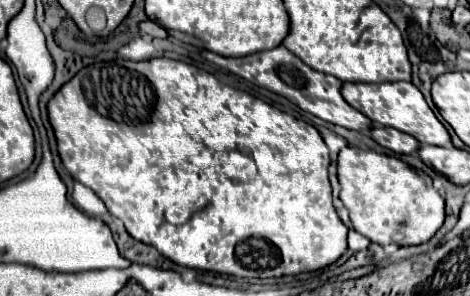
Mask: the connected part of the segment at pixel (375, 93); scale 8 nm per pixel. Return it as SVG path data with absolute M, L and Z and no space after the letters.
M357 82L357 84L343 84L341 94L353 108L363 112L375 124L391 126L391 128L397 128L401 132L407 132L413 138L417 138L421 144L433 144L433 146L443 146L443 148L453 146L447 128L437 120L437 116L427 106L427 102L425 102L423 94L419 92L419 88L415 84L411 84L411 82L393 82L393 84L361 84L361 82Z

